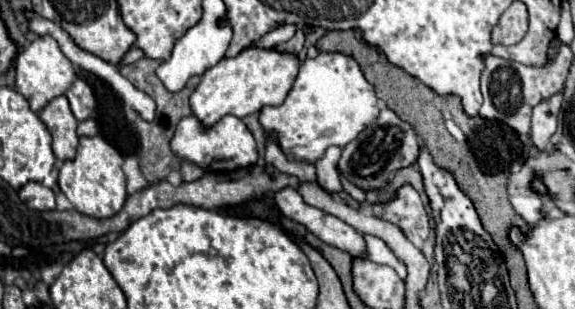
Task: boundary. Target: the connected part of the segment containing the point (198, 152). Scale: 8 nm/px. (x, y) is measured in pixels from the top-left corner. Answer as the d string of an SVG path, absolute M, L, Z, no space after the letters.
M227 115L211 129L203 129L203 125L193 117L185 117L179 121L175 135L171 139L171 151L179 161L189 161L203 171L235 171L241 167L249 167L257 163L257 145L251 131L239 117Z

